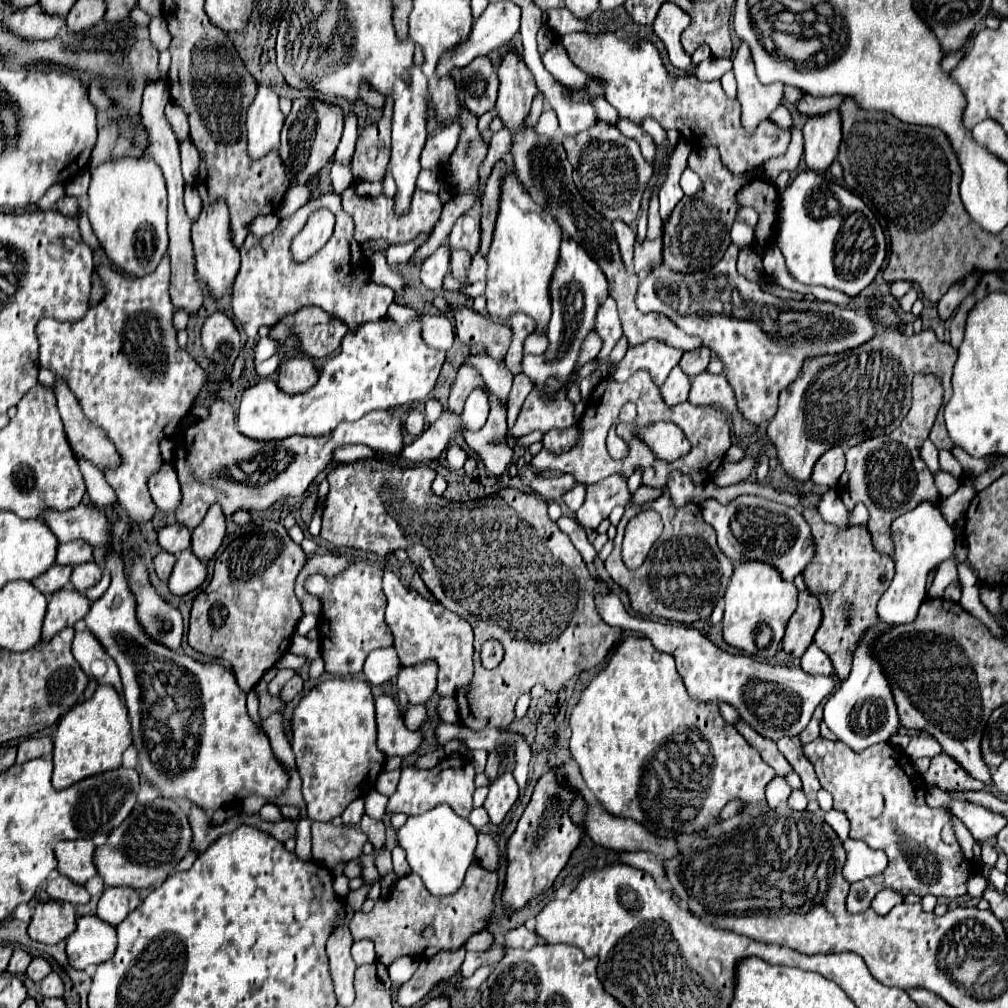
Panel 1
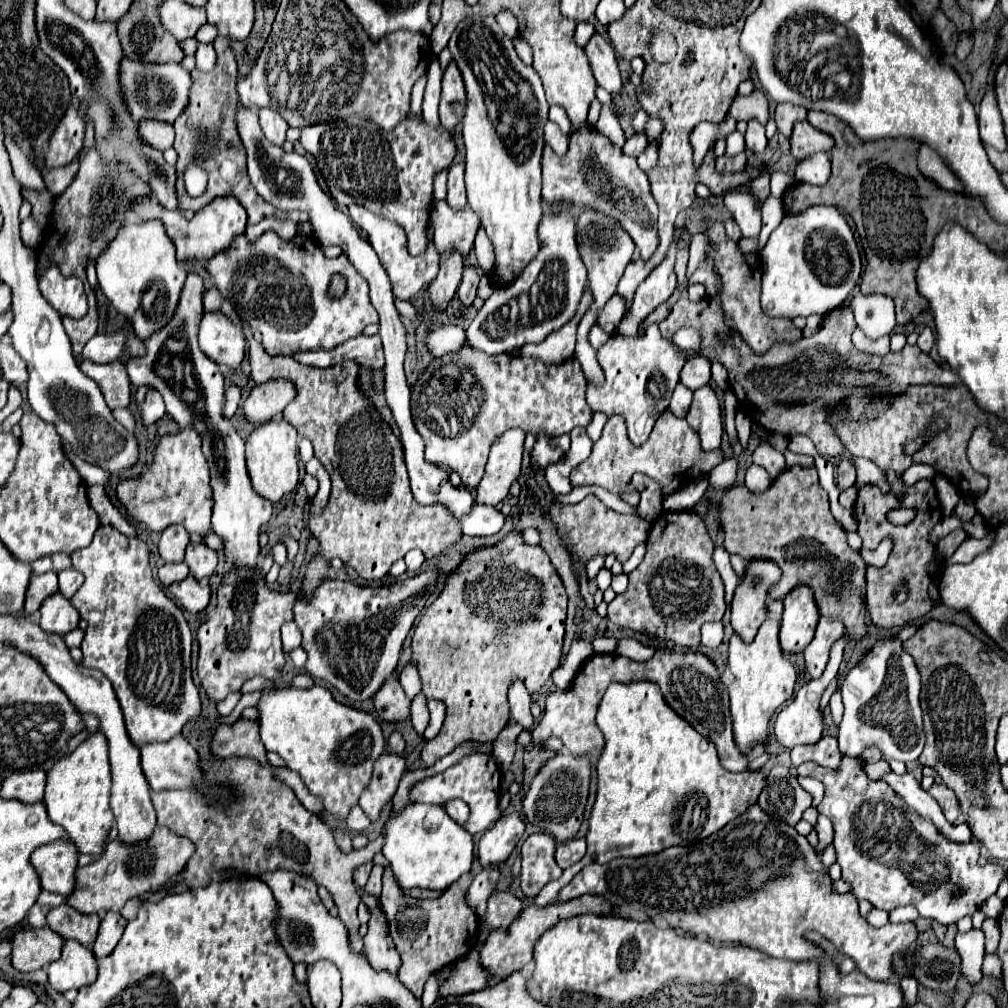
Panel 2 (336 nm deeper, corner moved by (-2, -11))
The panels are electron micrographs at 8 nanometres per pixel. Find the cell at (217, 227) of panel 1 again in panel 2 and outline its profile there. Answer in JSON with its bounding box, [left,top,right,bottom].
[129,196,247,264]

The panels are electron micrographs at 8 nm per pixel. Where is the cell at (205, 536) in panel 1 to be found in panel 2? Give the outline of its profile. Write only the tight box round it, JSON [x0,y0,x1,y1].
[185,540,217,580]

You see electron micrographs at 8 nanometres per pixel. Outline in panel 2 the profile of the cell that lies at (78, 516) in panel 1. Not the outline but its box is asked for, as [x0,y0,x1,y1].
[71,526,201,744]

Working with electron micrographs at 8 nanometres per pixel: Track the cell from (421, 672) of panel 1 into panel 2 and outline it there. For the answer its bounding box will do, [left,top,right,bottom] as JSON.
[373,678,411,722]

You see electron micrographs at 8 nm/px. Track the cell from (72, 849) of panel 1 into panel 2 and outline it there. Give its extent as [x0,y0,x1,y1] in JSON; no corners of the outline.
[31,838,77,896]

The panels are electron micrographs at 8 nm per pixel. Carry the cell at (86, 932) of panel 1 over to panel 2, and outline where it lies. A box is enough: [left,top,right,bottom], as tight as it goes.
[47,940,97,1002]

